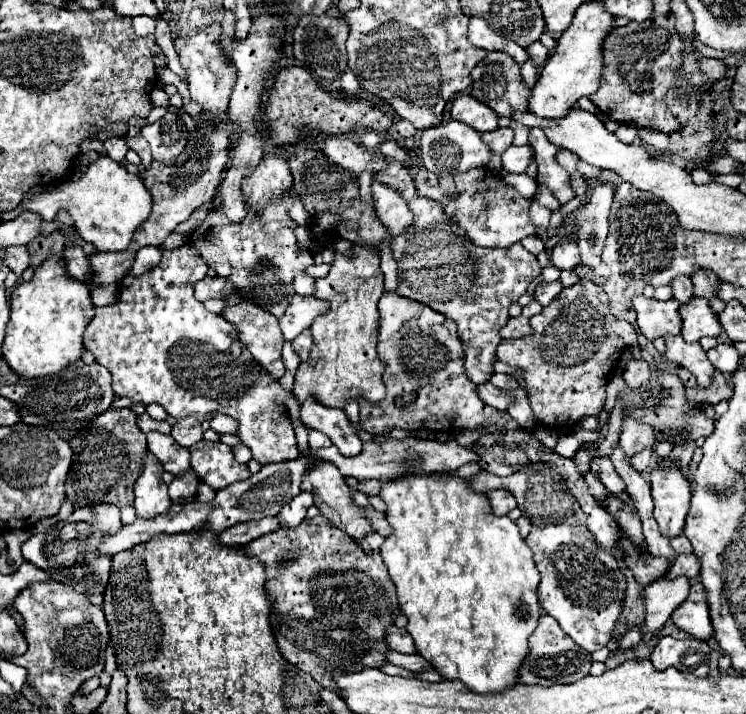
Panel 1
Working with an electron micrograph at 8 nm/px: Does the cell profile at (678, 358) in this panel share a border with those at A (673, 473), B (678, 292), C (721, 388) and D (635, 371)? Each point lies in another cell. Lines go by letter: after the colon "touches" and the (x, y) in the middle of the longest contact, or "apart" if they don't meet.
A: apart
B: apart
C: touches (709, 384)
D: apart

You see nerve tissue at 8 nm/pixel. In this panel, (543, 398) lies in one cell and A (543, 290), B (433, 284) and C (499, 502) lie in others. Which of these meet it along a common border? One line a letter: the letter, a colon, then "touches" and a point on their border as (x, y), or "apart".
A: touches (554, 297)
B: touches (497, 348)
C: apart

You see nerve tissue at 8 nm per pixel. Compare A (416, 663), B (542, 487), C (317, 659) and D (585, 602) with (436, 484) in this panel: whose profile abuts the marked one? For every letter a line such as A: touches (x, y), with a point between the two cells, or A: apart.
A: touches (425, 659)
B: touches (474, 489)
C: touches (392, 580)
D: touches (537, 571)

